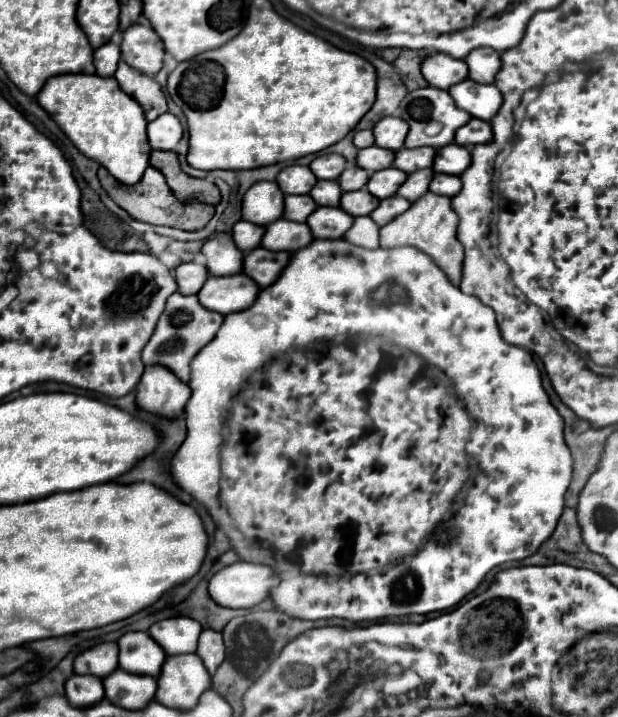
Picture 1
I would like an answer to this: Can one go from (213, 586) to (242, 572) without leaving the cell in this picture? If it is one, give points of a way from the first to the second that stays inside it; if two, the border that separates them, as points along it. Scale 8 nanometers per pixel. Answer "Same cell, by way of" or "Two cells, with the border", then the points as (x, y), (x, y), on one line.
Same cell, by way of (233, 584)

